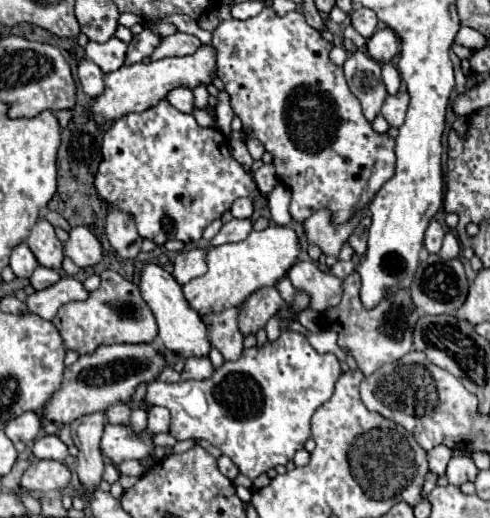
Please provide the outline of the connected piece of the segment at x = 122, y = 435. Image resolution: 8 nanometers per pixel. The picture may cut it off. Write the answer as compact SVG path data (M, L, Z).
M106 425L100 441L100 451L116 467L126 459L142 459L154 451L152 437L144 431L140 437L130 431L130 425Z

